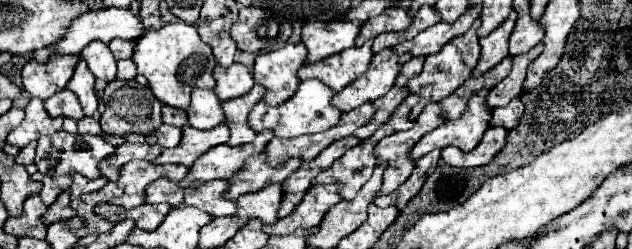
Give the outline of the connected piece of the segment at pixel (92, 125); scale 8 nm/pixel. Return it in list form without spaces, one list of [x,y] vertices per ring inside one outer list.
[[[85,116],[85,118],[81,118],[77,124],[79,124],[79,132],[81,132],[81,134],[101,134],[99,120],[95,120],[93,116]]]

